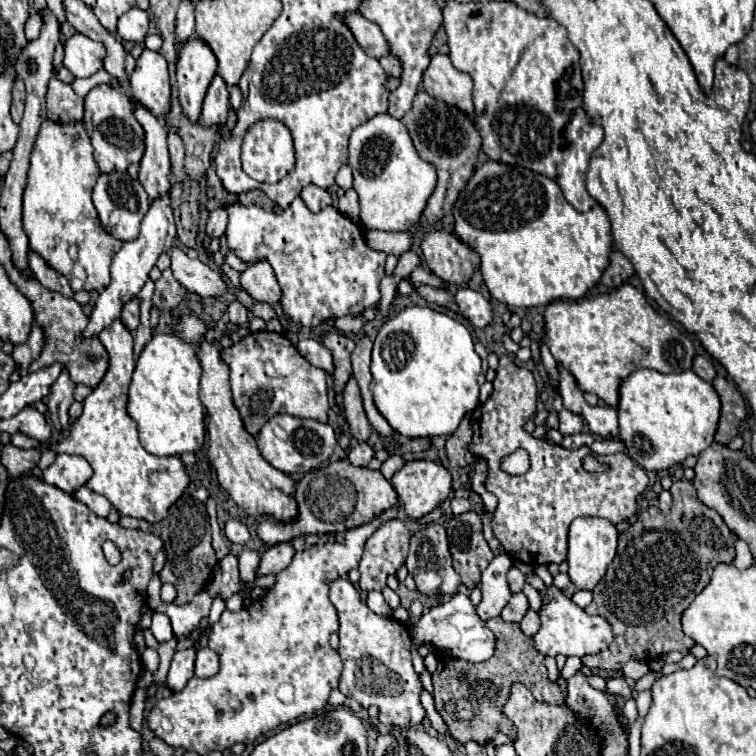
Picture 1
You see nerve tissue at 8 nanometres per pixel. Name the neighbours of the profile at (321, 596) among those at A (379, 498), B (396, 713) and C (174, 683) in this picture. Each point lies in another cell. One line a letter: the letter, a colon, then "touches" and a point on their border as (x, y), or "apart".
A: touches (364, 523)
B: touches (332, 603)
C: touches (184, 686)

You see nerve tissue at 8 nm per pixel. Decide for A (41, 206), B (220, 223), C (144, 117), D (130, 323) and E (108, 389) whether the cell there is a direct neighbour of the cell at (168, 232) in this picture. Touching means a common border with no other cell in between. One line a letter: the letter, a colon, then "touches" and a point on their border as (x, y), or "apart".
A: touches (109, 269)
B: apart
C: touches (159, 197)
D: touches (124, 304)
E: touches (108, 326)

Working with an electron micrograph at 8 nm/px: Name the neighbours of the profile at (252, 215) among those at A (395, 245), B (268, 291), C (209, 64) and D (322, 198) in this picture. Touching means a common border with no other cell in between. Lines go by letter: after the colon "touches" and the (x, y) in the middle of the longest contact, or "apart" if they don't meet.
A: touches (371, 247)
B: touches (275, 277)
C: apart
D: touches (310, 209)

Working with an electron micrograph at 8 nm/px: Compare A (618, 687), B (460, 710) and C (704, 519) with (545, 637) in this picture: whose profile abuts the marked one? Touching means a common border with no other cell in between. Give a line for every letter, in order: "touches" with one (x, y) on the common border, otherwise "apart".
A: apart
B: touches (535, 648)
C: touches (606, 621)

